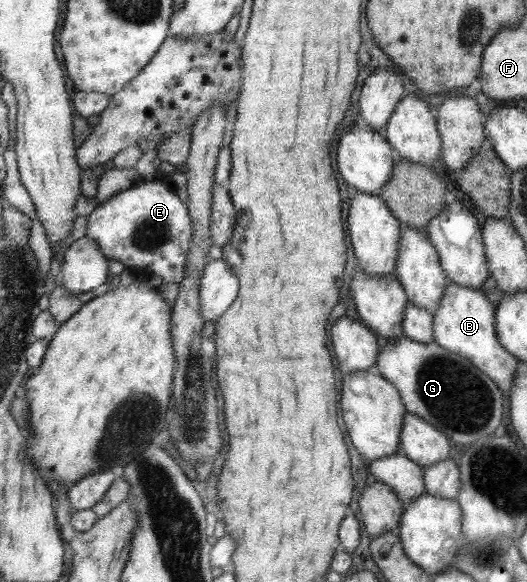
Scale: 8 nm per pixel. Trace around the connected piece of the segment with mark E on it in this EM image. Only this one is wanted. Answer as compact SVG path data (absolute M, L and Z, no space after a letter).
M144 181L112 195L88 214L83 236L94 240L110 260L121 262L126 269L146 272L162 283L180 282L190 244L190 218L187 206L167 183Z

